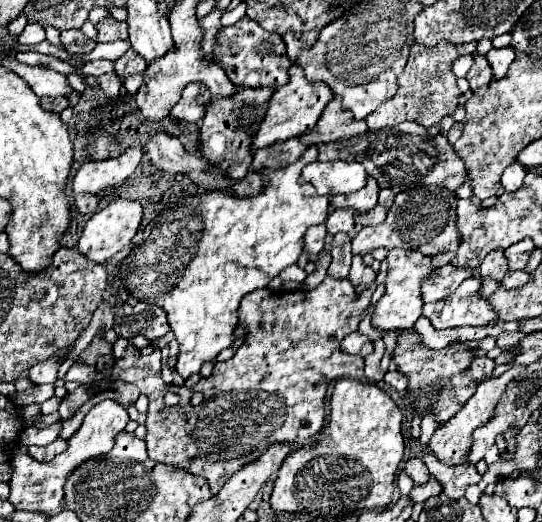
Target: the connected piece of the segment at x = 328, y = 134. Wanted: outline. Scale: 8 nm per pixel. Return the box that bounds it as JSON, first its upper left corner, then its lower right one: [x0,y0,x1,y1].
[299,97,357,145]

